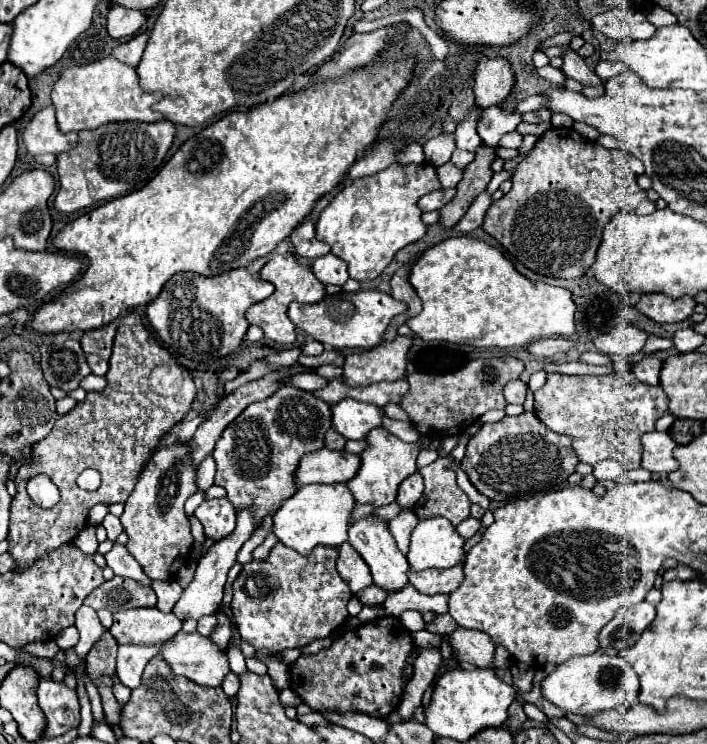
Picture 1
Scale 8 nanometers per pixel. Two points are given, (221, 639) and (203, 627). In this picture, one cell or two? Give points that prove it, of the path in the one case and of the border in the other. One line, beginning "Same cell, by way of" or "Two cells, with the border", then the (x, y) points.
Two cells, with the border (209, 637), (211, 636), (211, 633), (215, 630), (215, 627), (218, 625), (218, 617), (216, 613)

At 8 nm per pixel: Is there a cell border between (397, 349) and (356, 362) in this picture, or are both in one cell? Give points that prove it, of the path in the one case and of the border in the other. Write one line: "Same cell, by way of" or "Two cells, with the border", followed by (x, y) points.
Same cell, by way of (377, 361)

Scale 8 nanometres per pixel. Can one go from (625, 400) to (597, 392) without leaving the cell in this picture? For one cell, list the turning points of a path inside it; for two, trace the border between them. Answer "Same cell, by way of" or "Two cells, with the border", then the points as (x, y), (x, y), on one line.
Same cell, by way of (610, 397)

